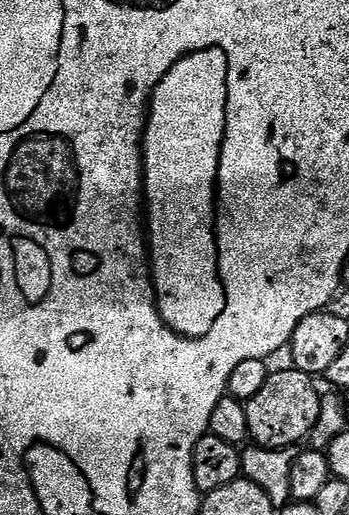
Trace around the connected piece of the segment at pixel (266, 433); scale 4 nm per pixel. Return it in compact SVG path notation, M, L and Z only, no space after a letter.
M288 368L289 370L274 369L269 375L267 384L251 396L251 400L245 403L247 412L247 428L249 437L256 445L267 448L279 448L285 446L296 447L312 435L317 421L321 419L323 403L321 394L317 391L314 375L304 374L302 370Z

